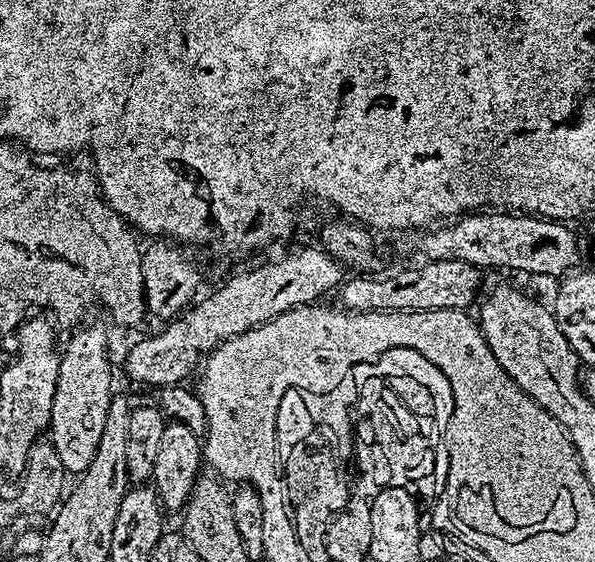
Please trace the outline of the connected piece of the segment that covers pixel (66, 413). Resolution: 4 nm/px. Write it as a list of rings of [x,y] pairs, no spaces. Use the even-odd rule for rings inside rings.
[[[89,325],[80,329],[66,345],[64,342],[60,354],[59,379],[48,428],[55,451],[59,451],[59,460],[69,475],[84,473],[91,459],[95,459],[95,447],[99,447],[99,439],[103,436],[107,407],[115,396],[113,369],[109,366],[109,337],[104,327]]]

